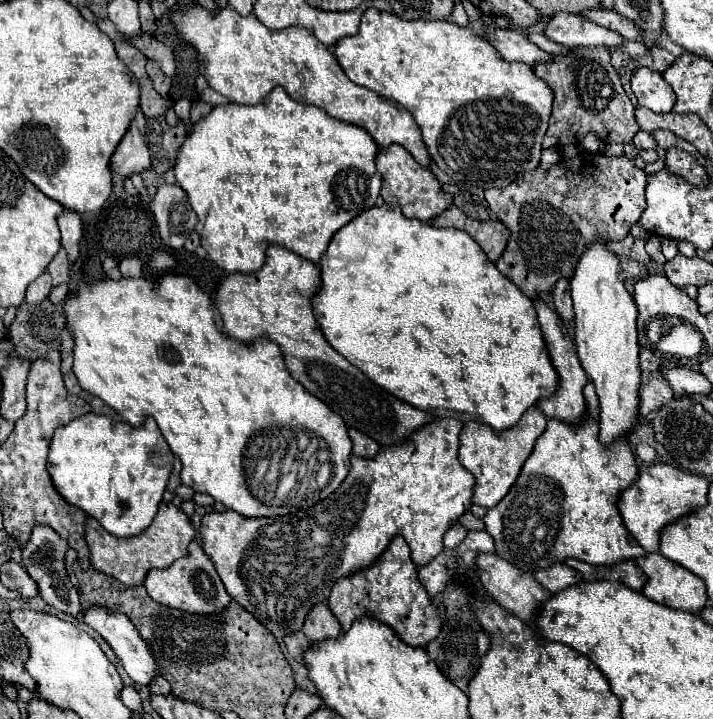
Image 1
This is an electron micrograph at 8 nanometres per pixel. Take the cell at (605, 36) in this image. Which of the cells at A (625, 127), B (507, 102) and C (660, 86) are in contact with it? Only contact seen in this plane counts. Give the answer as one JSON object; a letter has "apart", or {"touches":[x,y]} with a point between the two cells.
{"A":{"touches":[591,46]},"B":"apart","C":"apart"}

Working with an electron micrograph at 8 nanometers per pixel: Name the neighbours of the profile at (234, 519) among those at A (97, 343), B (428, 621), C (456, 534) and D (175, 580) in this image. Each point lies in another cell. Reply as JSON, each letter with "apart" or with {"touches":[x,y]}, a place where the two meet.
{"A":{"touches":[299,509]},"B":{"touches":[375,559]},"C":{"touches":[445,533]},"D":{"touches":[217,572]}}

